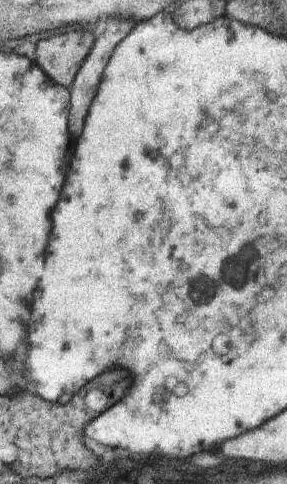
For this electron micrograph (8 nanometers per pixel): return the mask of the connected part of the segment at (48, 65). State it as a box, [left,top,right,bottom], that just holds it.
[35,30,97,88]

